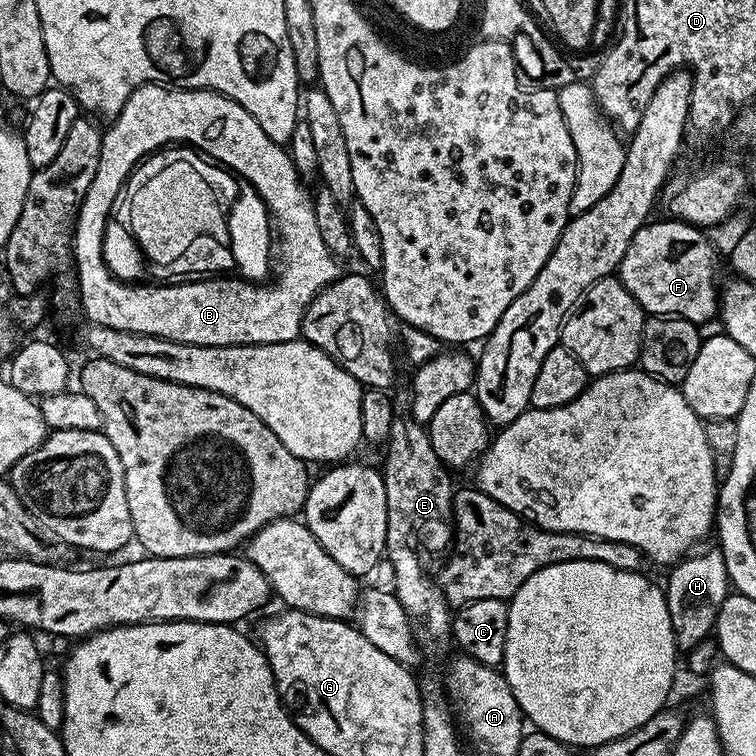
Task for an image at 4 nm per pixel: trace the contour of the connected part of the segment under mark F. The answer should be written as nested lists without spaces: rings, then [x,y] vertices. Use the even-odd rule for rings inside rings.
[[[663,218],[664,220],[653,219],[651,222],[643,224],[638,230],[638,234],[634,234],[634,238],[630,238],[630,246],[626,246],[626,254],[622,254],[622,262],[618,269],[618,279],[626,286],[626,290],[631,294],[636,301],[640,303],[640,307],[644,309],[645,313],[654,316],[680,316],[684,320],[688,320],[694,325],[704,326],[707,320],[715,321],[718,316],[718,309],[720,306],[720,297],[718,295],[718,284],[716,288],[716,259],[718,253],[712,246],[711,239],[707,235],[704,236],[699,227],[695,224],[688,224],[685,220],[678,220],[675,218]]]

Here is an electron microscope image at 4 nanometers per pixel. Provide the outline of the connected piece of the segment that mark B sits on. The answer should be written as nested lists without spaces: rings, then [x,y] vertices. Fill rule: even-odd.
[[[144,84],[141,88],[136,88],[134,94],[130,94],[130,98],[126,102],[126,106],[111,121],[112,129],[104,132],[104,141],[102,142],[102,154],[100,155],[100,165],[98,170],[94,170],[94,182],[90,182],[90,190],[86,190],[86,194],[80,203],[80,213],[76,216],[76,230],[72,237],[72,255],[74,257],[74,279],[78,289],[78,304],[89,317],[91,323],[101,324],[102,326],[110,326],[114,330],[126,330],[127,332],[137,332],[138,334],[150,334],[151,336],[161,336],[167,340],[177,340],[183,344],[197,344],[198,346],[234,346],[235,344],[273,344],[274,342],[290,342],[297,339],[301,335],[300,327],[302,326],[302,318],[304,311],[310,306],[310,302],[317,294],[328,284],[333,284],[339,280],[342,275],[340,269],[341,261],[333,256],[330,250],[326,250],[325,244],[322,242],[322,233],[318,230],[318,222],[314,222],[314,206],[312,205],[312,196],[307,192],[300,183],[302,177],[296,171],[294,162],[292,161],[289,149],[287,147],[274,143],[270,138],[266,138],[266,130],[262,130],[262,126],[253,116],[246,110],[242,110],[242,106],[238,106],[238,102],[234,102],[229,96],[221,96],[219,92],[209,92],[207,90],[185,90],[179,86],[165,86],[163,84]],[[173,142],[179,142],[184,146],[191,146],[199,150],[203,155],[212,157],[213,160],[224,165],[225,168],[232,169],[238,176],[245,178],[256,178],[252,176],[260,176],[259,183],[262,185],[262,195],[264,203],[268,205],[269,213],[273,217],[284,216],[284,284],[276,284],[273,288],[263,288],[265,285],[260,282],[249,282],[243,278],[196,278],[191,282],[168,282],[163,286],[129,286],[125,281],[117,280],[113,276],[112,271],[106,266],[104,261],[104,235],[106,234],[106,226],[108,219],[112,213],[112,207],[116,205],[120,198],[121,191],[132,174],[133,168],[137,167],[149,154],[171,145]]]

